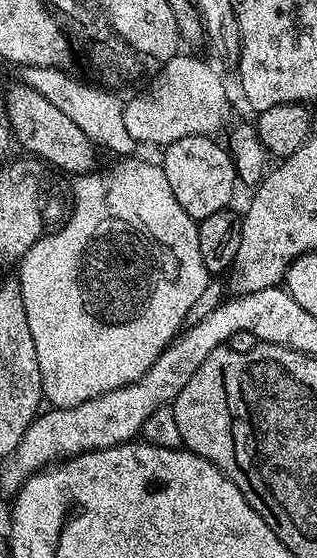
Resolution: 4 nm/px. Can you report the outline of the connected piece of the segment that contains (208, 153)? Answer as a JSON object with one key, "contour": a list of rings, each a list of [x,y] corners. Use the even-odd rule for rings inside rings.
{"contour":[[[190,134],[181,136],[162,151],[161,165],[165,180],[169,180],[169,188],[173,188],[177,204],[181,204],[181,208],[185,208],[185,212],[189,212],[189,216],[196,220],[228,209],[232,205],[231,197],[235,194],[235,186],[237,187],[235,159],[215,141],[214,137],[205,134]]]}

